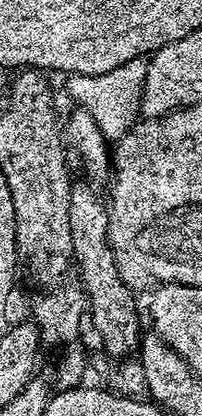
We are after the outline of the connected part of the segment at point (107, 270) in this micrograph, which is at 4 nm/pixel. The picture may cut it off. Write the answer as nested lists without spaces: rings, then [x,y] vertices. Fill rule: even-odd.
[[[76,180],[69,195],[73,261],[79,264],[79,273],[83,276],[81,288],[89,302],[89,321],[95,324],[96,331],[103,336],[102,348],[110,356],[123,359],[138,350],[141,340],[139,313],[135,310],[136,294],[130,285],[124,283],[115,266],[115,256],[107,238],[107,208],[86,185],[88,182],[83,181]]]

